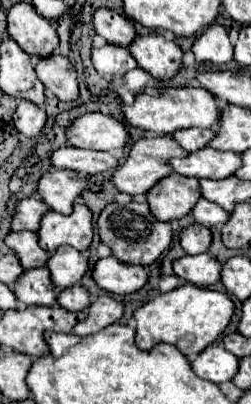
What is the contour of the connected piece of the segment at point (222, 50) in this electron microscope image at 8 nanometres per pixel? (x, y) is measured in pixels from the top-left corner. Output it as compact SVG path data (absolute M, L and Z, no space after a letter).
M223 25L207 27L193 43L193 53L197 63L223 65L233 59L233 45L229 41L229 31Z

